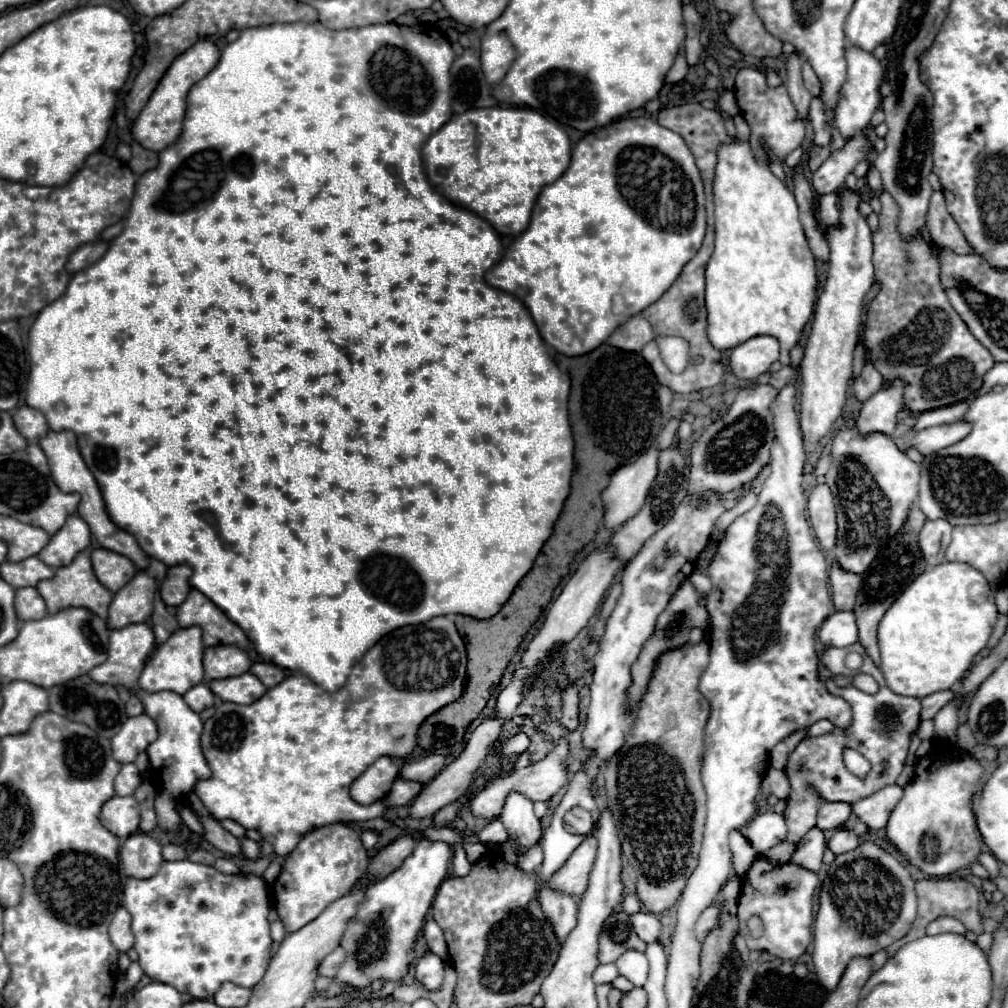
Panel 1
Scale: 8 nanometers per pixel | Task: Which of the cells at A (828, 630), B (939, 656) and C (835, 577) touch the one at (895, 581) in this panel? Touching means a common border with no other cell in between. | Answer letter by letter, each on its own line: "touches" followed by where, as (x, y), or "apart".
A: touches (856, 624)
B: touches (886, 611)
C: touches (858, 592)

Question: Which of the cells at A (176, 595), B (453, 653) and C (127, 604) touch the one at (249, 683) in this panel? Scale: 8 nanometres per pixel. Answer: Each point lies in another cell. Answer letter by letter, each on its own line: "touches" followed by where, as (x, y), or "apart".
A: apart
B: touches (244, 704)
C: apart

